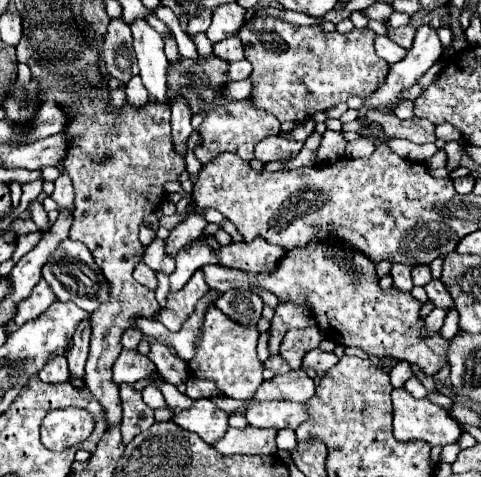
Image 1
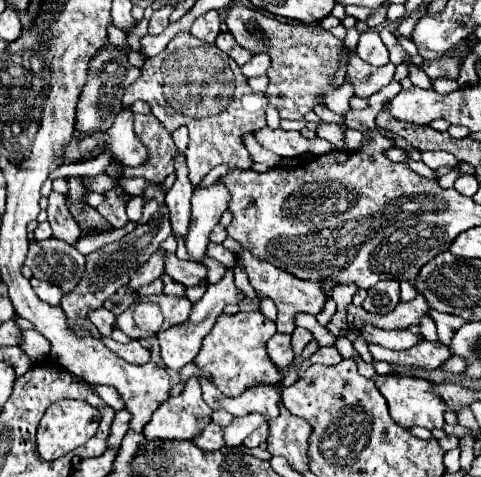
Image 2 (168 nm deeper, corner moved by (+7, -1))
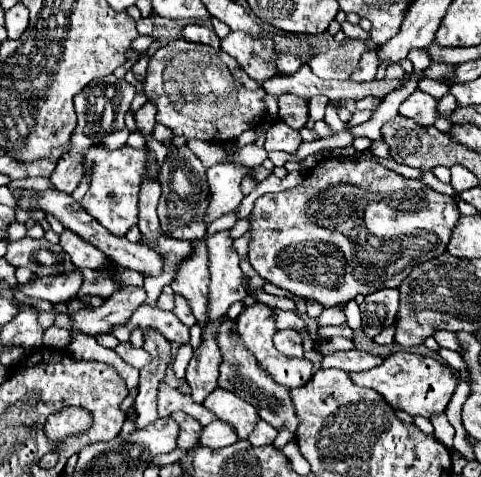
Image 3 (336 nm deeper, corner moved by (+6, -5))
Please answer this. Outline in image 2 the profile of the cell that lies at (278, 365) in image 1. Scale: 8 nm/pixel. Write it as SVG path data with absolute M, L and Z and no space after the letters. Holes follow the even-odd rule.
M275 333L269 341L267 341L267 353L271 357L271 361L277 363L277 367L287 367L293 363L295 353L291 347L291 335L283 335L283 333Z

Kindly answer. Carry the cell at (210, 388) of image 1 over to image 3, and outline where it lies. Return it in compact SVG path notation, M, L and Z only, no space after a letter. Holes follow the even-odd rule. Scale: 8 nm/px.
M214 389L204 405L218 415L218 419L232 423L238 431L240 439L248 439L248 435L254 431L254 425L260 421L258 411L252 403L246 403L238 395L226 391L226 389Z

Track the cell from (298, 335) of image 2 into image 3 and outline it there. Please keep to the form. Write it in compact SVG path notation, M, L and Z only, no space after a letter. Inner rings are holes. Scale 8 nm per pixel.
M326 309L326 311L322 311L322 315L316 319L316 325L318 327L322 327L322 325L344 325L346 323L346 317L344 317L344 313L336 313L334 309L330 311L330 309Z

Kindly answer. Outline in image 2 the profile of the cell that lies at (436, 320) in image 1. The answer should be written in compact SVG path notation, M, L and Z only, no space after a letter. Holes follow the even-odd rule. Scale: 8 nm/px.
M365 325L365 327L361 327L361 333L363 333L367 343L375 343L375 345L381 345L381 347L387 347L387 349L395 349L395 351L409 349L415 343L423 341L419 335L413 335L407 329L385 331L385 329L379 329L379 327L373 327L373 325Z

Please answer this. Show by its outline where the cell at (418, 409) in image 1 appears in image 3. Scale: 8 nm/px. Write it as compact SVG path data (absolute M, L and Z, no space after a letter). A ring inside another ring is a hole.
M406 351L386 357L382 365L374 367L370 371L350 373L350 377L356 385L366 387L366 389L374 389L376 393L380 393L390 407L406 411L412 417L420 415L426 419L430 419L432 415L444 413L444 409L446 409L446 405L458 385L458 379L452 375L452 371L448 367L444 367L442 363L438 363L436 359L406 353Z

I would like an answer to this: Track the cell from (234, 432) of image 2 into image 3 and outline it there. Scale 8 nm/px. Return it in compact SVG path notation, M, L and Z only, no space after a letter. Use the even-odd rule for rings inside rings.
M214 421L208 427L204 427L200 445L212 447L212 449L220 449L220 447L234 445L236 441L238 441L238 433L234 433L232 425L226 425L224 421Z

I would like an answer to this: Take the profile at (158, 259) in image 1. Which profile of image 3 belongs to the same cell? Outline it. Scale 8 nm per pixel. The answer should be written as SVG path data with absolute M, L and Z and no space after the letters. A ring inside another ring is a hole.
M176 295L176 297L174 297L174 311L172 311L172 313L174 313L184 325L188 325L188 327L192 327L192 325L196 323L196 319L194 319L194 315L192 315L192 309L190 309L186 297L182 297L182 295Z

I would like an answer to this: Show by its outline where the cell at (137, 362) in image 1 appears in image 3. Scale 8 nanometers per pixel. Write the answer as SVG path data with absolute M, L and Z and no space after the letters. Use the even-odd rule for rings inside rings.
M120 343L114 351L116 351L128 365L132 365L132 367L136 367L136 369L142 369L144 365L148 365L148 363L152 361L150 353L146 353L144 349L136 349L136 347L132 347L130 343Z

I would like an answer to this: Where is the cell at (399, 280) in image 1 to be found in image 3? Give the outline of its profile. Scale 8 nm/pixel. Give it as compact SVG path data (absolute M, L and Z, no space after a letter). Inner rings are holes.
M380 289L378 293L366 295L360 303L360 315L364 331L370 339L374 339L384 327L396 321L396 311L400 305L398 289Z

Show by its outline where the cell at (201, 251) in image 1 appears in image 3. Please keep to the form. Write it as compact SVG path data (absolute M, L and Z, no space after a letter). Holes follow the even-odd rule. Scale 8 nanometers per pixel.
M218 163L206 169L210 185L210 209L206 209L206 225L240 205L244 197L240 191L240 181L246 173L248 167L238 163Z

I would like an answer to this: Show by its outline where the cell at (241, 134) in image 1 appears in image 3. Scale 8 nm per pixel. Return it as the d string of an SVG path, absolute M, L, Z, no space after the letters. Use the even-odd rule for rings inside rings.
M184 37L170 41L152 55L146 77L140 85L146 99L154 101L158 109L156 123L166 125L174 135L212 143L238 139L242 131L262 123L266 109L266 91L254 79L246 77L236 59L208 45L190 43ZM204 123L208 123L208 127L204 127Z

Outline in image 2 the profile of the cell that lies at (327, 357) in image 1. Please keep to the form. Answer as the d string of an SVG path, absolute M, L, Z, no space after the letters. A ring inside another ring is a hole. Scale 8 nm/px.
M335 345L331 347L321 347L313 357L311 357L311 363L323 363L323 365L337 365L339 361L343 361L341 353L337 351Z

